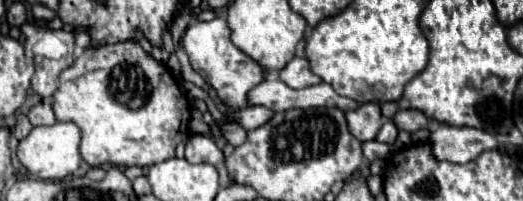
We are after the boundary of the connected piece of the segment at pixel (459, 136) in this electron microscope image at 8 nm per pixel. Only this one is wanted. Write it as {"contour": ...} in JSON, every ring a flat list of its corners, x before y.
{"contour":[[439,126,429,136,429,144,437,160,465,164,475,160,485,150,495,150,497,140,489,132,477,128,455,128,455,126]]}

